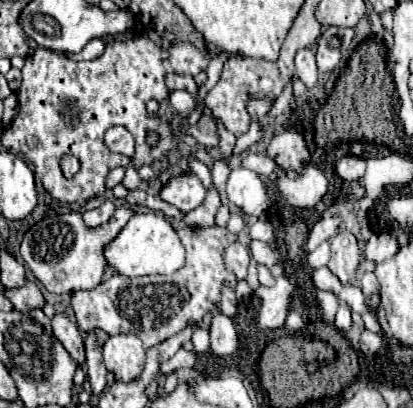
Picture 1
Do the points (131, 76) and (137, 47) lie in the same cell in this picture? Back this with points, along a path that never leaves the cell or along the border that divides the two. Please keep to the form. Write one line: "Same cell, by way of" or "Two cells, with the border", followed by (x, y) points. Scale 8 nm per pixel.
Same cell, by way of (126, 63)

